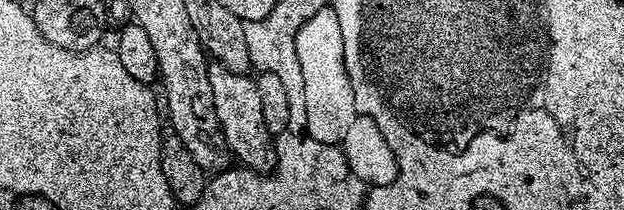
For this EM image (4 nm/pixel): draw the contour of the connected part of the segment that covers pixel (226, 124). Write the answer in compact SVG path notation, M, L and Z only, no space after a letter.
M220 65L207 66L209 87L213 91L213 107L219 120L219 129L225 135L234 160L257 173L270 174L277 161L277 149L273 135L265 127L265 115L261 115L261 91L254 76L225 71Z

